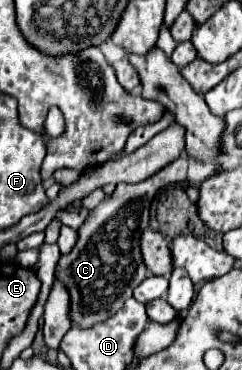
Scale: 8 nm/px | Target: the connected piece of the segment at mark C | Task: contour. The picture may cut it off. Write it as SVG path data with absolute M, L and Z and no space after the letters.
M177 158L165 168L161 168L151 178L137 184L117 184L115 192L107 196L99 208L93 208L87 220L77 230L77 242L69 254L61 254L55 278L67 288L71 296L69 316L71 322L79 328L91 328L113 316L125 300L133 296L133 290L143 278L149 276L149 270L141 256L141 232L149 228L149 208L155 194L169 186L187 180L187 158Z

